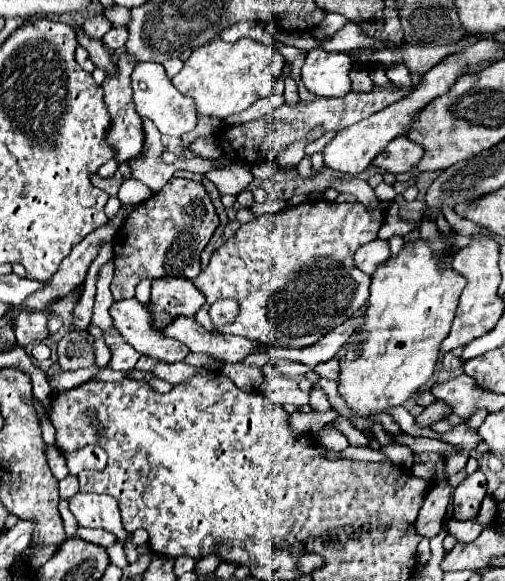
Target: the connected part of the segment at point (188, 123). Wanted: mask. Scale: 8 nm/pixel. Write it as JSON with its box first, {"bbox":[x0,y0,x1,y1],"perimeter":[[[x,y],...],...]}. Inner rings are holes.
{"bbox":[131,63,197,137],"perimeter":[[[137,63],[135,71],[131,75],[131,83],[133,83],[133,101],[135,101],[137,113],[141,117],[151,119],[163,135],[181,137],[183,133],[189,133],[191,129],[195,129],[197,111],[195,111],[193,99],[185,97],[183,93],[179,93],[173,87],[173,83],[165,75],[163,65],[159,65],[159,63]]]}

